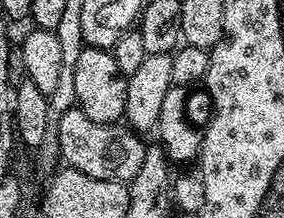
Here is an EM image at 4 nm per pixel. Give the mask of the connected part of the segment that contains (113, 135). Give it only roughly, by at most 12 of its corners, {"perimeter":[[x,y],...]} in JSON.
{"perimeter":[[78,105],[57,124],[59,154],[89,177],[127,183],[148,149]]}

